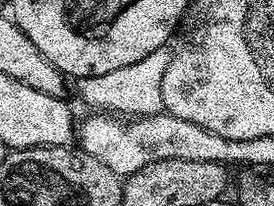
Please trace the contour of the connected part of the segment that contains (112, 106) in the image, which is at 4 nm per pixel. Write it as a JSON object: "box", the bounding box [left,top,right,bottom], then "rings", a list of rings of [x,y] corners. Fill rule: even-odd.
{"box":[80,46,173,118],"rings":[[[165,46],[154,50],[154,54],[146,54],[146,58],[133,62],[131,66],[118,66],[118,70],[110,70],[110,74],[80,80],[80,96],[92,110],[103,110],[124,118],[161,115],[164,112],[162,77],[166,74],[166,66],[170,66],[172,54],[173,49]]]}

